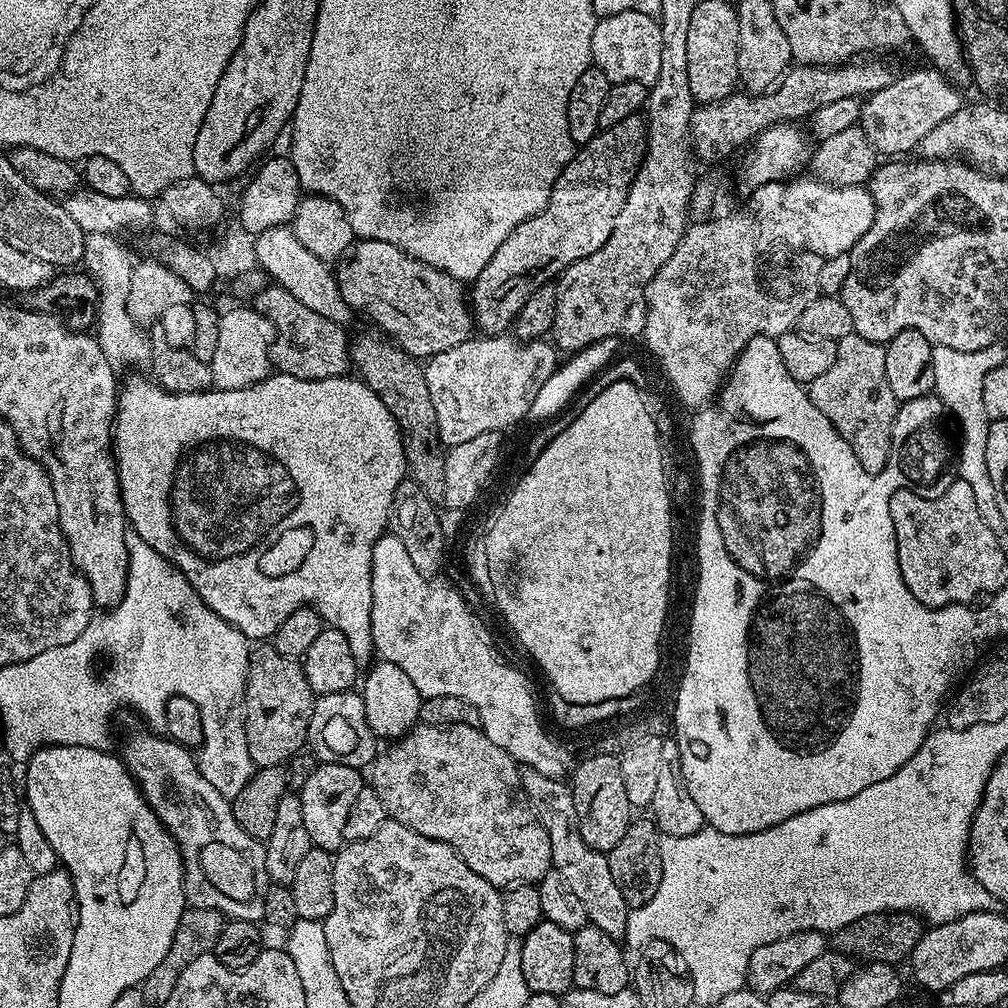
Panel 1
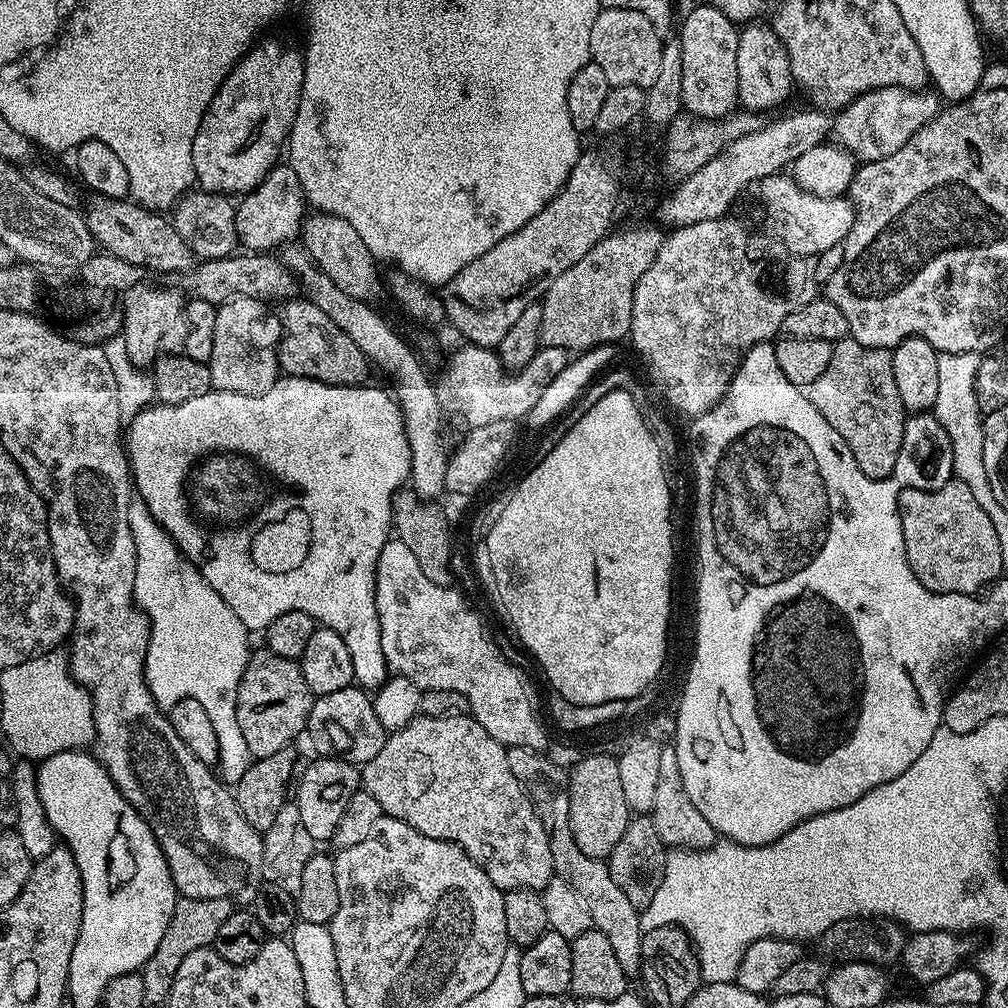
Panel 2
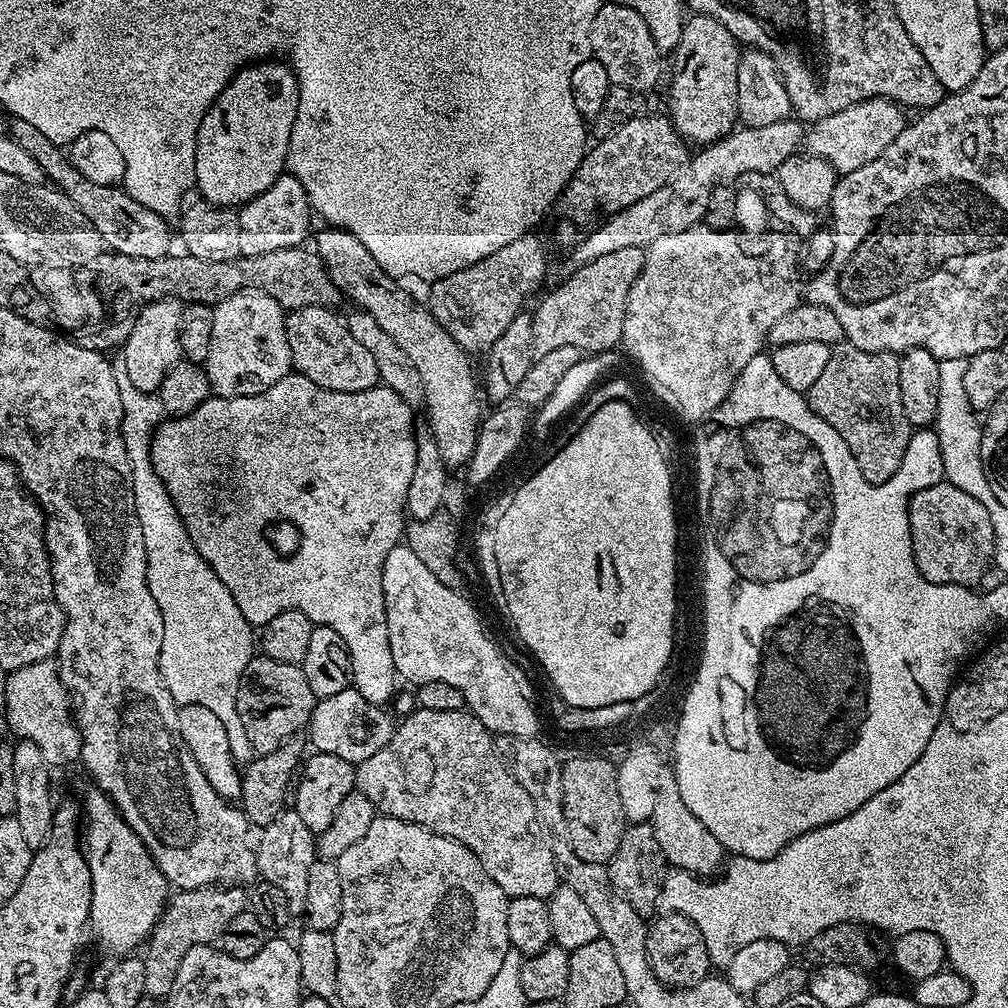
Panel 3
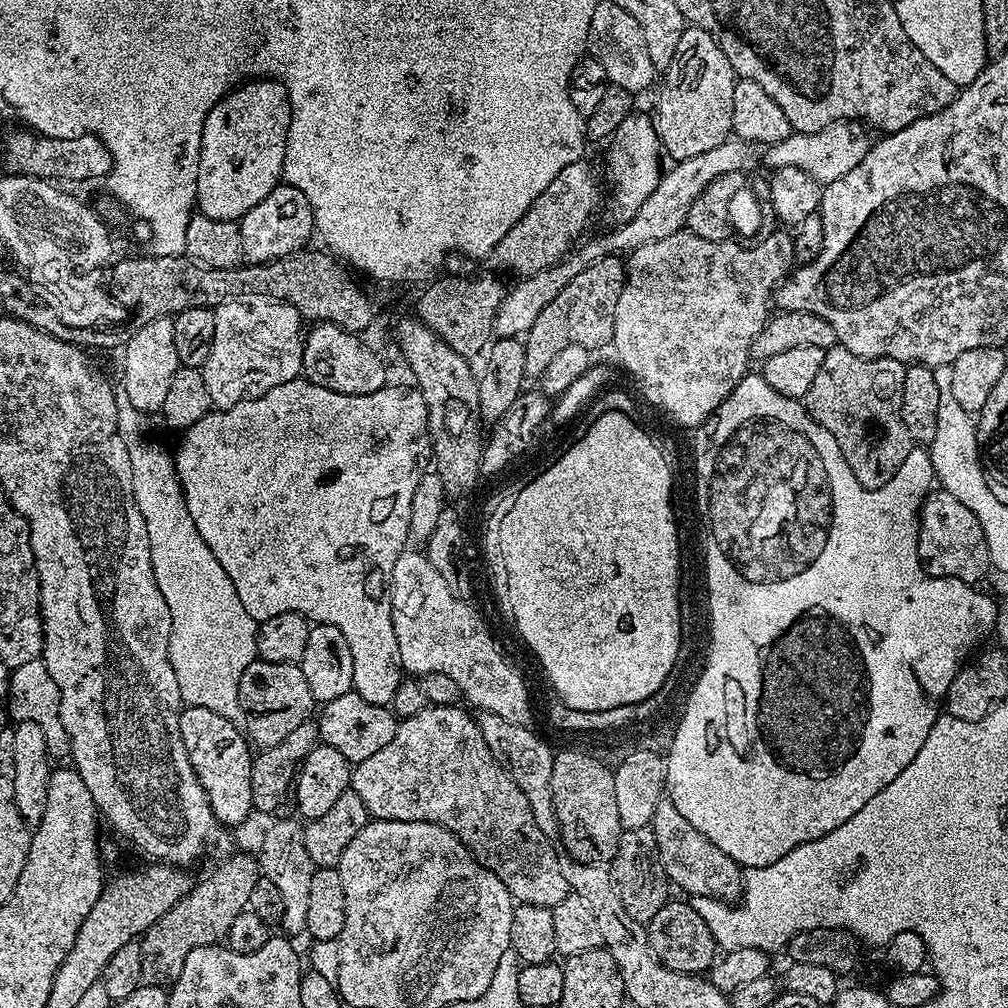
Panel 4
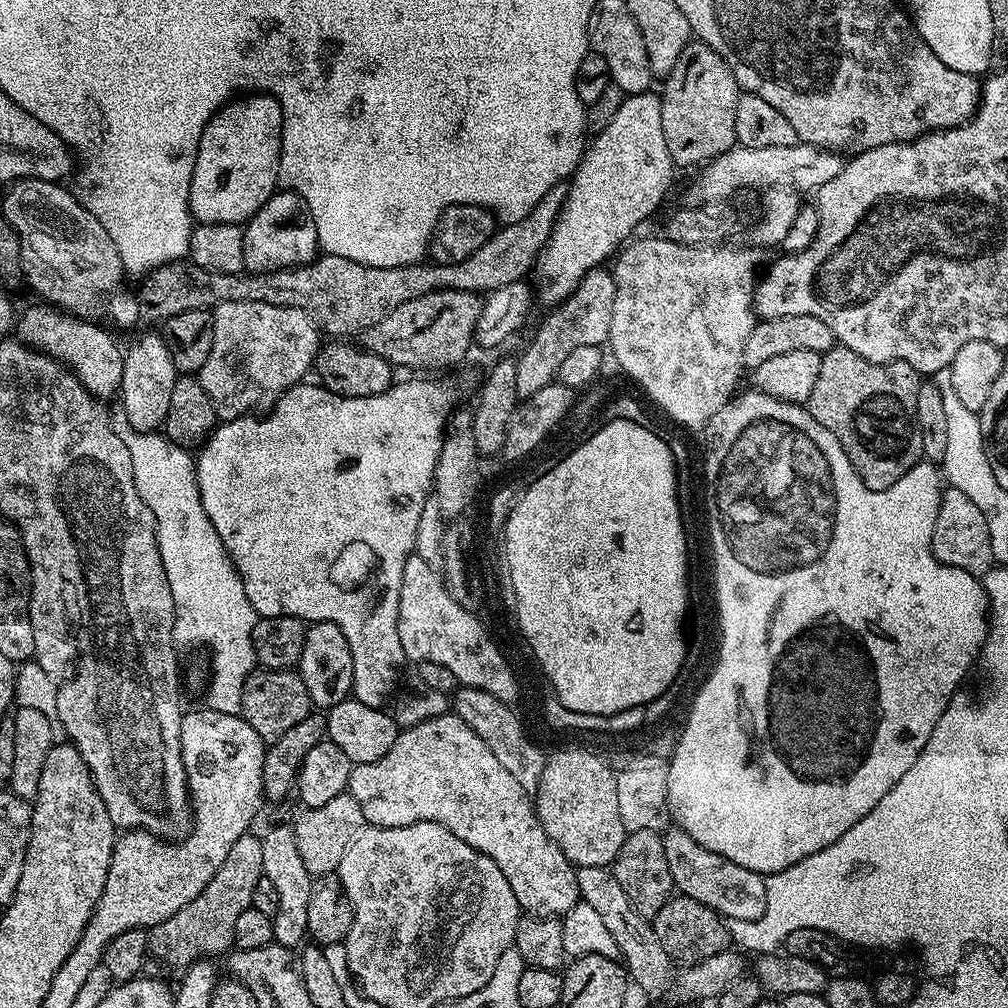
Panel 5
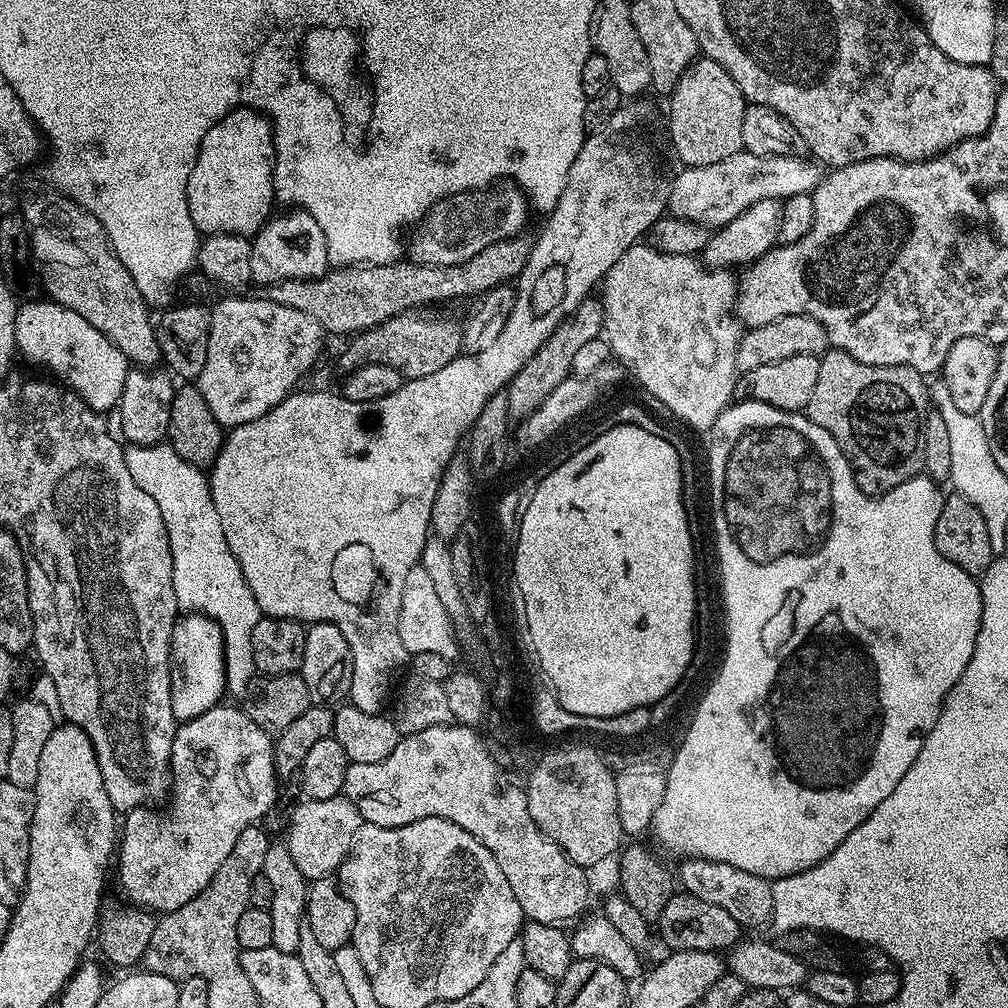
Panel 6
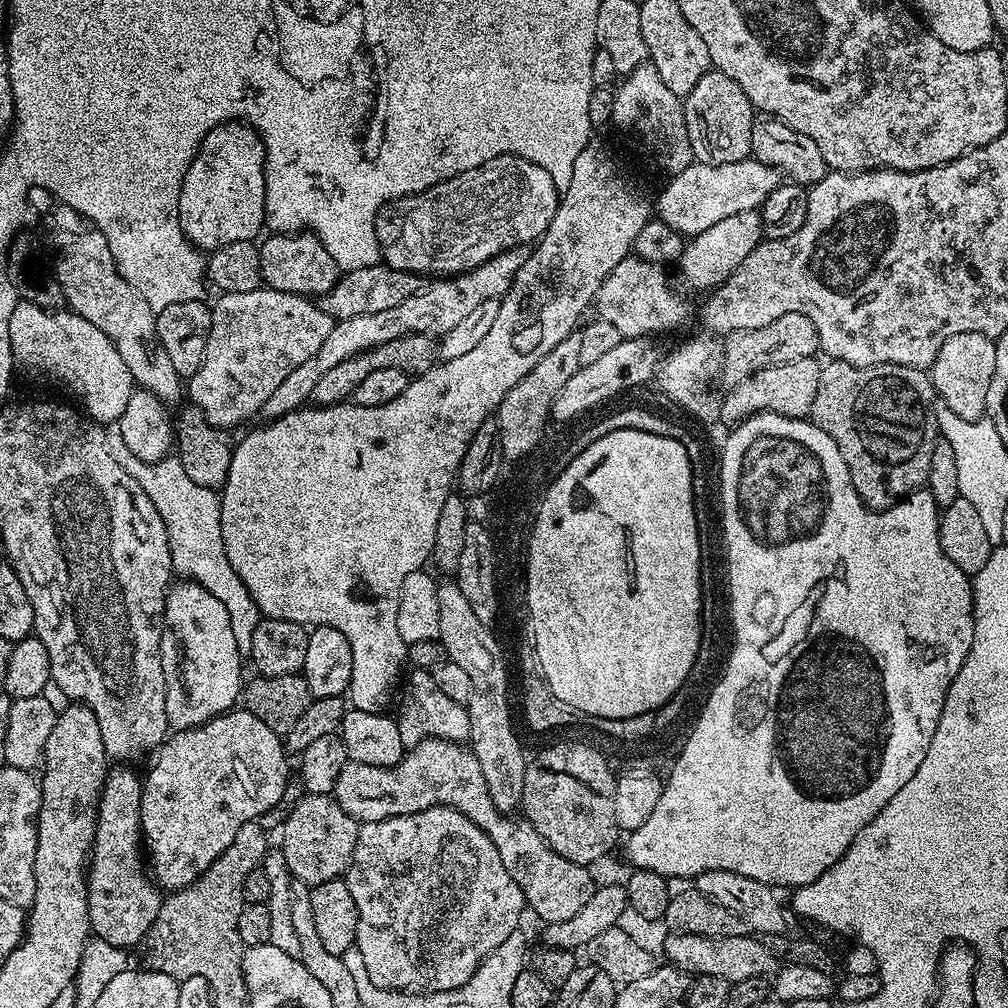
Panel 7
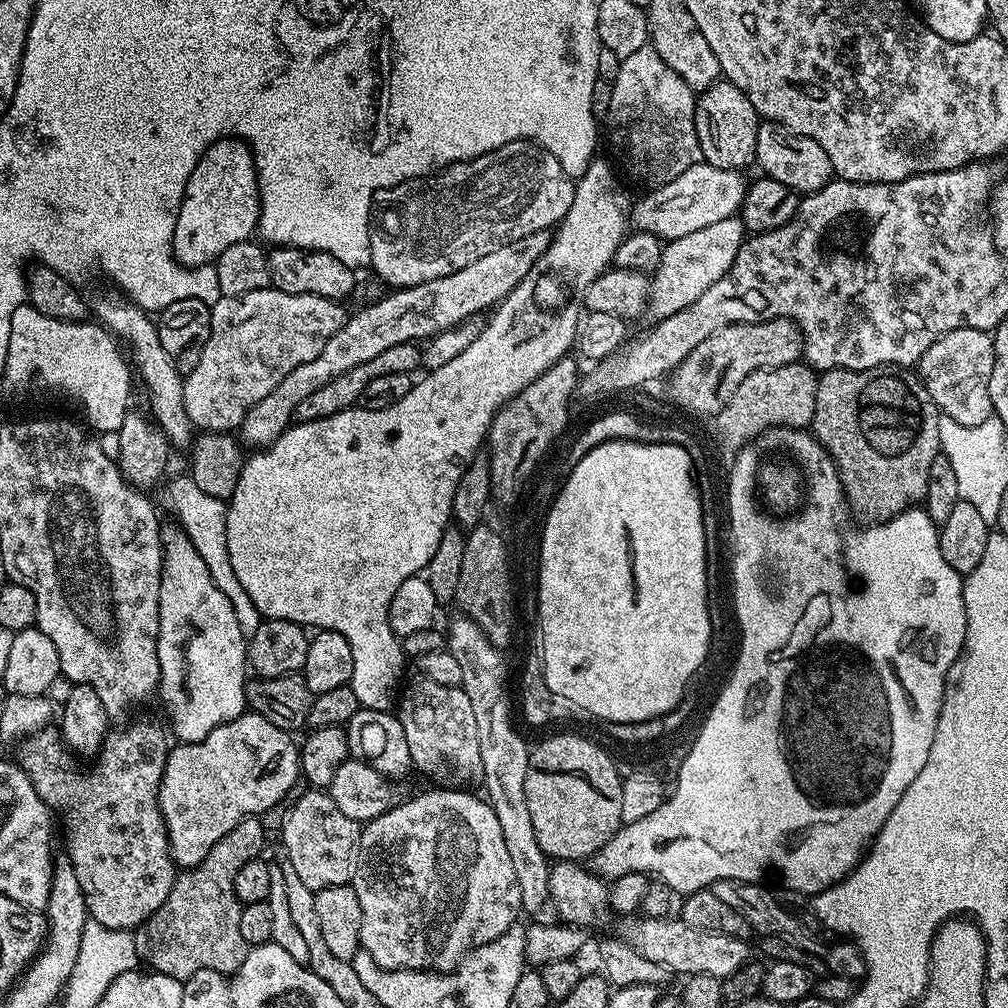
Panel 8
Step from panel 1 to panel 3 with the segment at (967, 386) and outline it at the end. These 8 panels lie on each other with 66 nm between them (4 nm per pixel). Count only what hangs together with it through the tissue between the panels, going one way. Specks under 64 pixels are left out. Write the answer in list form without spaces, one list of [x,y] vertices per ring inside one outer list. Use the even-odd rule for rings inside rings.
[[[958,358],[940,361],[938,370],[938,414],[934,431],[938,434],[938,442],[942,450],[942,466],[944,480],[958,486],[958,490],[966,490],[970,498],[978,496],[995,496],[990,490],[990,482],[986,478],[986,470],[980,453],[981,421],[978,414],[970,406],[970,398],[966,398],[964,375],[966,363]]]

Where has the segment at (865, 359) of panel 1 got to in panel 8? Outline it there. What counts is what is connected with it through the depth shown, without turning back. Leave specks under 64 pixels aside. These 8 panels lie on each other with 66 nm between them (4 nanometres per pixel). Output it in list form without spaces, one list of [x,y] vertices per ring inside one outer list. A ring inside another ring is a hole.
[[[885,366],[861,372],[835,368],[819,373],[810,431],[836,463],[849,509],[857,521],[865,525],[884,524],[923,501],[930,482],[930,462],[942,452],[938,430],[940,415],[924,381],[907,367]]]

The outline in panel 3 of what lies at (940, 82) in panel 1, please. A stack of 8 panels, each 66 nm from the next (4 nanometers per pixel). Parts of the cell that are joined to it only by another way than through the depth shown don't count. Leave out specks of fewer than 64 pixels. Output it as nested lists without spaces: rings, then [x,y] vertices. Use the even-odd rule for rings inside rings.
[[[883,96],[873,100],[863,100],[846,110],[838,110],[838,114],[830,114],[826,118],[815,121],[806,132],[806,148],[813,156],[821,156],[838,174],[858,170],[858,166],[866,166],[866,162],[874,162],[902,134],[906,127],[905,109]]]

